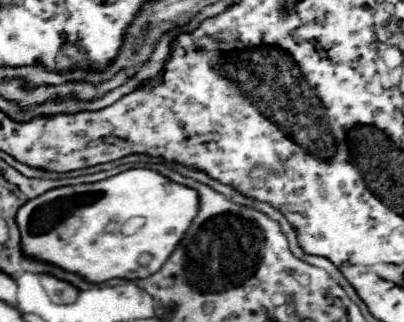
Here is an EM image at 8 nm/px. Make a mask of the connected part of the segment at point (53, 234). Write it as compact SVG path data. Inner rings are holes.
M126 169L96 183L50 189L20 207L16 223L26 255L78 273L90 283L104 283L108 279L142 279L156 273L192 225L198 205L196 189L174 183L152 169ZM76 209L80 209L80 229L64 239L60 231ZM144 253L150 255L148 265L142 265Z

